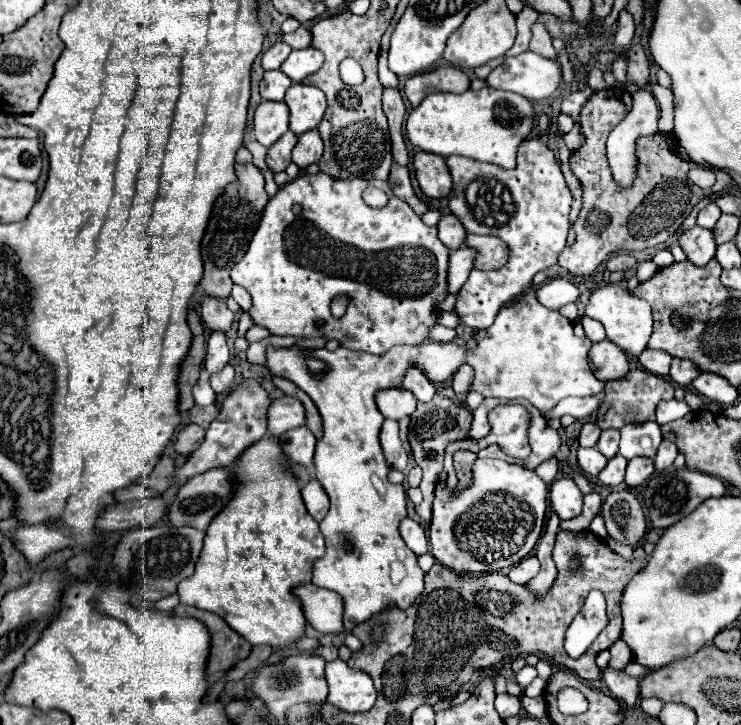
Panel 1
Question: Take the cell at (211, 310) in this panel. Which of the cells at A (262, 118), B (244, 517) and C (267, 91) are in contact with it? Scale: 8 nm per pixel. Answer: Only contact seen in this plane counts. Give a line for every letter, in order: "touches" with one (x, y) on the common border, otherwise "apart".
A: apart
B: apart
C: apart

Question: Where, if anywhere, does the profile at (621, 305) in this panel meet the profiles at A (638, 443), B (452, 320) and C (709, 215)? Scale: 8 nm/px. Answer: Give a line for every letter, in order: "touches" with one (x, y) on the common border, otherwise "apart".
A: apart
B: apart
C: apart

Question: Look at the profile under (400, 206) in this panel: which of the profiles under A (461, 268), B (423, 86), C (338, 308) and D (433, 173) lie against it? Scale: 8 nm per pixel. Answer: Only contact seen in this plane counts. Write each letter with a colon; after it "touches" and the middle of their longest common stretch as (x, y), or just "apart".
A: touches (447, 272)
B: apart
C: touches (346, 308)
D: apart

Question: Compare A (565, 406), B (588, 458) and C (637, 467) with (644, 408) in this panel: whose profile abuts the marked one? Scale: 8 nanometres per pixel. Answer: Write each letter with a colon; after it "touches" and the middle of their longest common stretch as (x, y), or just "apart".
A: touches (599, 403)
B: apart
C: apart

